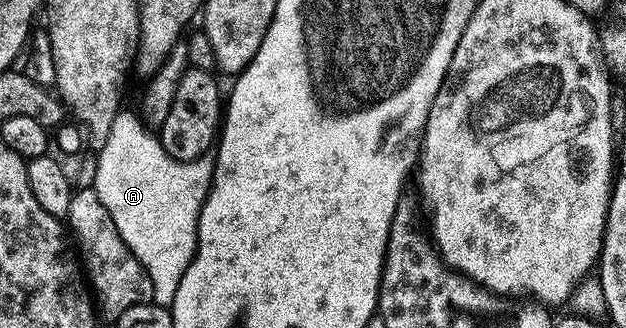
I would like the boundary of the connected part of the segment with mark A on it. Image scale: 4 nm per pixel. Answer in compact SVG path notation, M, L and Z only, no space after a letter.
M128 109L114 117L110 137L96 159L94 190L106 205L106 213L114 217L122 241L146 269L152 282L152 302L171 308L182 273L196 256L196 230L204 199L212 188L213 160L201 157L183 163L170 157L159 138Z

